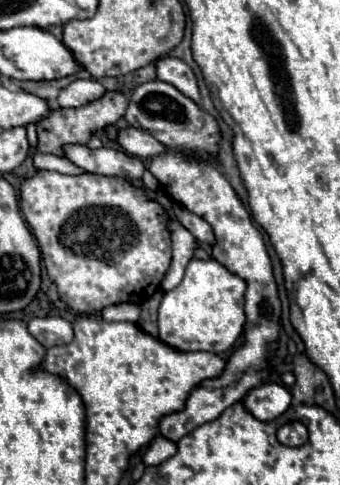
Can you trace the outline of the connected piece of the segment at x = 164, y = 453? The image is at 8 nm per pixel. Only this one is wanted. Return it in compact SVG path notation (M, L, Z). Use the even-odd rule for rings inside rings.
M157 437L157 439L153 439L153 443L149 445L149 449L147 449L147 453L145 453L145 457L143 457L143 463L147 465L147 467L157 467L157 465L161 465L165 459L169 459L173 453L177 451L177 445L173 443L173 441L169 441L169 439L165 439L165 437Z

